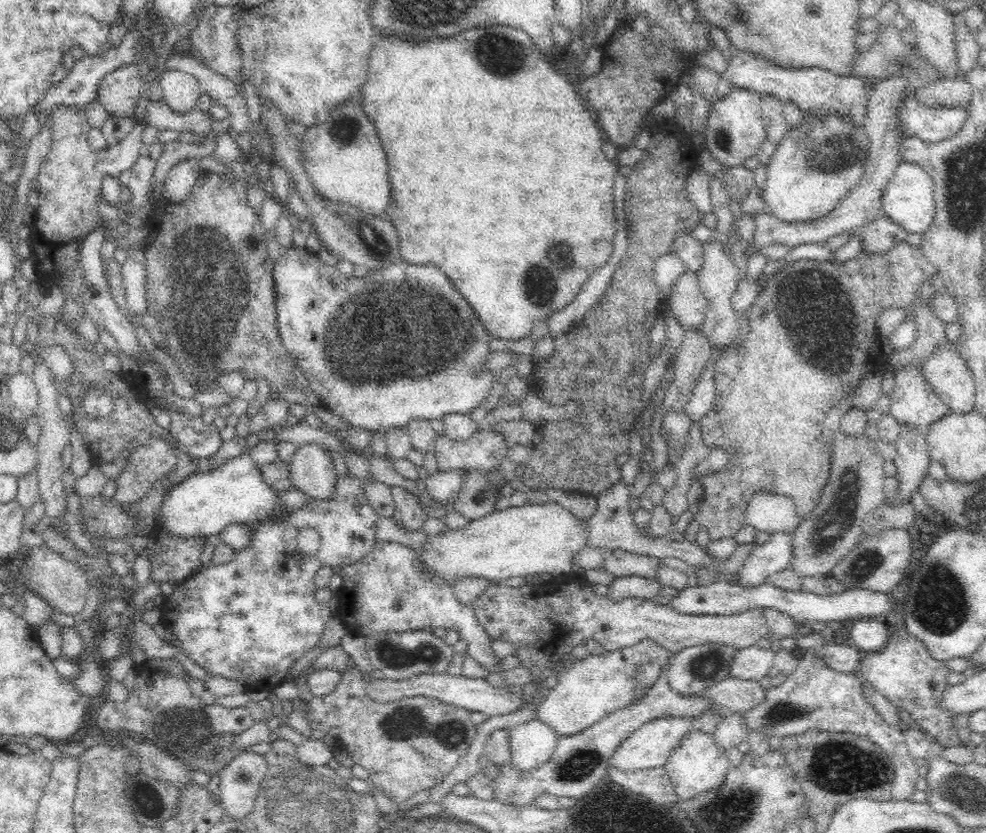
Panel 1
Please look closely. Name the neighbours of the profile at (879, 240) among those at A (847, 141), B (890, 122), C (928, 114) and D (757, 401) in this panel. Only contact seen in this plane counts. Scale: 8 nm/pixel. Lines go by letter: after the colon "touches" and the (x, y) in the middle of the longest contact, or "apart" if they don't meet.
A: apart
B: touches (869, 223)
C: apart
D: touches (887, 249)

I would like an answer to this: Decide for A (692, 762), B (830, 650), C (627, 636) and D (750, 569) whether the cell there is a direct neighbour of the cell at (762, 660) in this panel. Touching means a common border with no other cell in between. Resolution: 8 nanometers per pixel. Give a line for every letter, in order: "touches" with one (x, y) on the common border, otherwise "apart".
A: apart
B: apart
C: touches (748, 647)
D: apart

